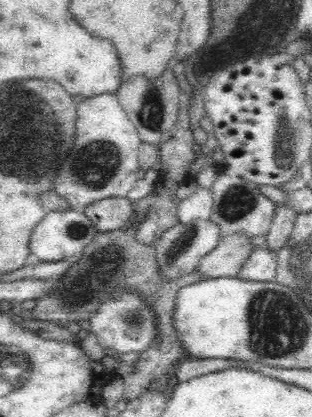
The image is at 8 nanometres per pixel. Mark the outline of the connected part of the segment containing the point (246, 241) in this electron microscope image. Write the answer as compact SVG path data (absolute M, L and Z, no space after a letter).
M235 233L225 235L198 261L196 271L209 278L235 277L253 248L253 238Z

